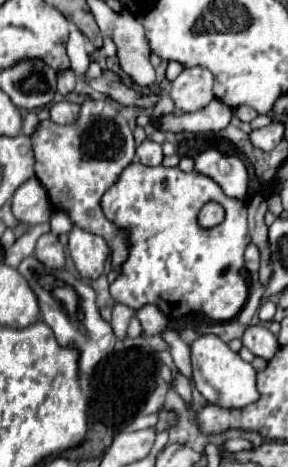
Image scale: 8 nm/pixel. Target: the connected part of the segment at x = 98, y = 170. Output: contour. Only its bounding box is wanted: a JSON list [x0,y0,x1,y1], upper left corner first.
[31,97,135,267]

